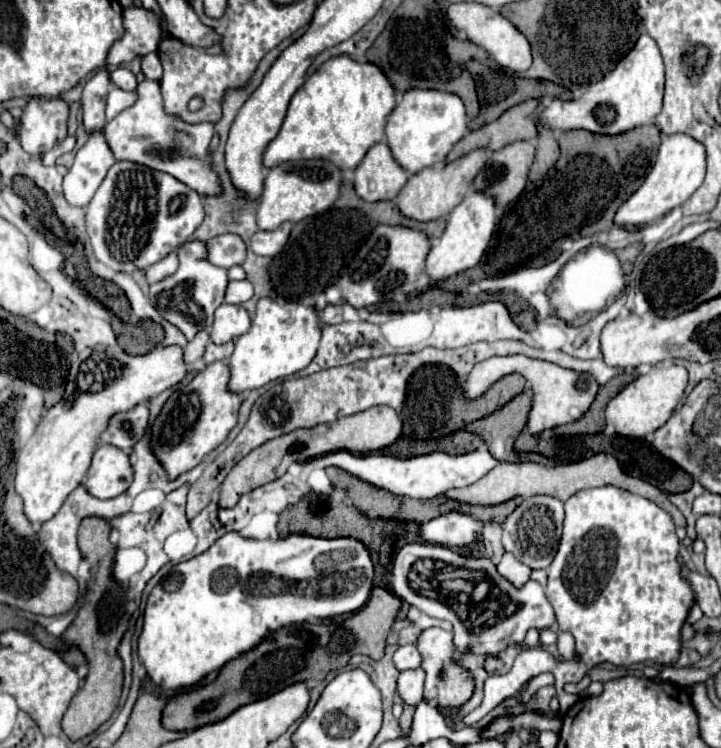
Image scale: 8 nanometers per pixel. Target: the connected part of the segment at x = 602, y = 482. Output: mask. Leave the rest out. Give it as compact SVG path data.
M595 454L587 460L581 462L573 462L573 464L561 464L561 466L543 466L543 464L535 464L535 462L499 462L489 474L485 474L481 480L477 480L471 486L465 488L453 488L447 490L445 496L453 498L457 502L467 502L467 504L503 504L515 496L533 496L533 492L541 492L541 494L549 494L555 496L559 500L569 500L569 496L577 494L579 490L585 488L595 488L595 486L617 486L621 490L629 490L633 494L639 494L643 498L653 500L657 506L661 506L675 522L675 526L685 528L685 518L679 512L677 506L673 506L669 502L669 498L653 484L641 480L641 478L633 478L629 474L623 472L623 468L619 466L619 462L609 456L609 454Z

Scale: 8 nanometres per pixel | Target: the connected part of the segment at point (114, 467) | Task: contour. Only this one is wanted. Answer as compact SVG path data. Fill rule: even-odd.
M111 444L99 446L83 486L95 498L115 498L123 494L131 486L131 482L133 468L129 462L129 454L121 452L121 448L113 448Z

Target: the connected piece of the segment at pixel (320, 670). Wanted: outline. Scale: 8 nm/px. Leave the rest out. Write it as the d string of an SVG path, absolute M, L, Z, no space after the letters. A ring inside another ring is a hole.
M373 588L369 602L341 624L303 622L277 630L251 652L231 660L213 682L191 692L173 696L163 708L163 726L169 730L191 732L199 726L223 720L239 706L267 698L295 682L325 680L329 672L343 670L349 658L355 654L365 654L373 660L381 660L399 606L401 600L397 596L393 596L385 588Z

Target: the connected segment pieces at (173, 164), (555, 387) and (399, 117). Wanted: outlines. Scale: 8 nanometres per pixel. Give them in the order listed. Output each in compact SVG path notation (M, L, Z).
M143 80L137 86L137 92L139 100L131 108L117 114L111 122L107 122L107 144L115 160L129 160L159 172L167 172L189 188L197 190L197 194L203 198L221 194L221 178L215 174L213 160L209 156L209 144L215 132L213 124L187 124L179 116L169 116L161 100L159 80Z
M513 354L513 356L493 356L489 360L475 364L475 368L471 370L471 374L465 382L465 388L463 388L465 398L481 396L493 382L497 382L499 378L503 378L505 374L511 374L511 372L523 374L527 384L533 388L533 410L531 410L529 422L527 422L527 432L531 432L531 434L539 434L547 428L555 428L555 426L579 420L589 410L589 406L595 400L597 390L599 390L599 384L591 374L581 374L575 370L561 368L553 362L535 360L535 358L529 358L523 354Z
M411 88L409 92L403 92L401 102L397 102L393 112L387 116L385 134L395 160L409 174L415 174L427 166L445 162L455 142L461 140L461 136L469 130L467 124L469 116L465 112L463 100L457 94Z

